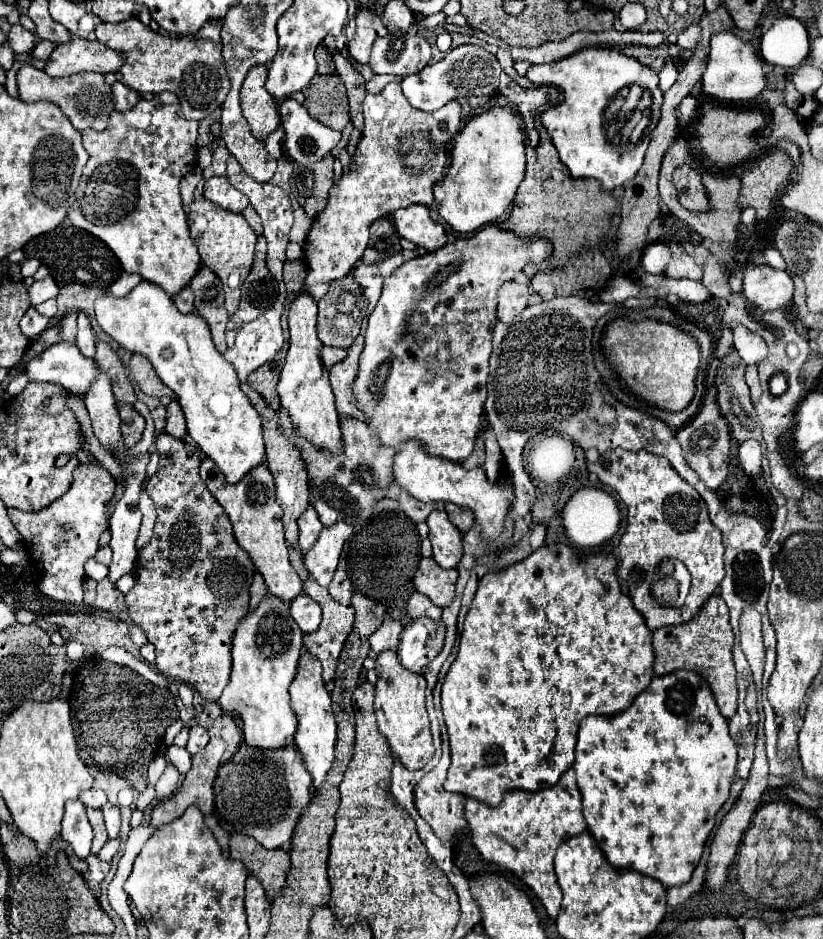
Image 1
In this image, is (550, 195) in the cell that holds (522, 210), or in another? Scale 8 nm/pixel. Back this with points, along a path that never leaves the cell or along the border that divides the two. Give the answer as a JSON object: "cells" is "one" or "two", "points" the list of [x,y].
{"cells":"one","points":[[536,209]]}

